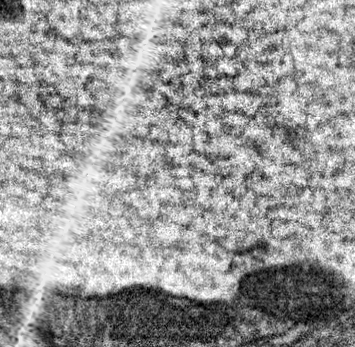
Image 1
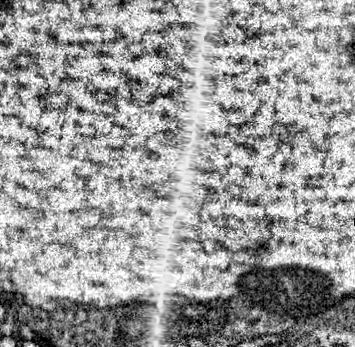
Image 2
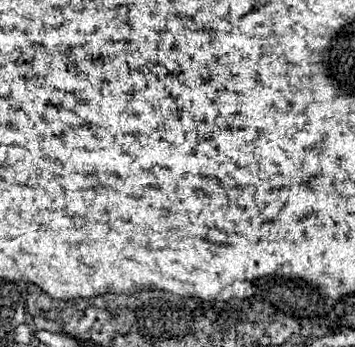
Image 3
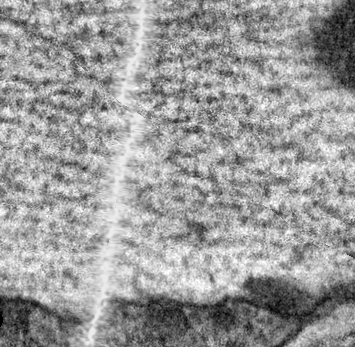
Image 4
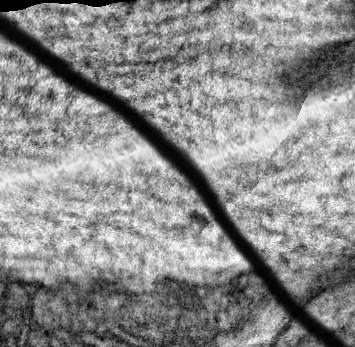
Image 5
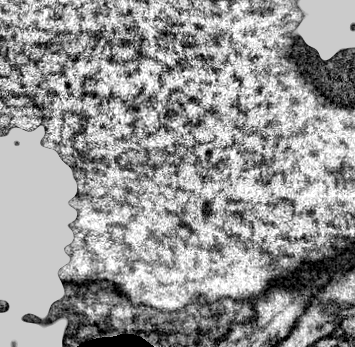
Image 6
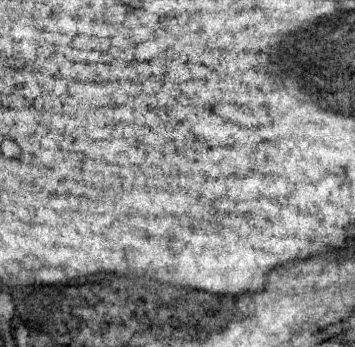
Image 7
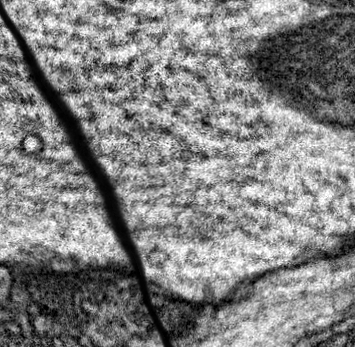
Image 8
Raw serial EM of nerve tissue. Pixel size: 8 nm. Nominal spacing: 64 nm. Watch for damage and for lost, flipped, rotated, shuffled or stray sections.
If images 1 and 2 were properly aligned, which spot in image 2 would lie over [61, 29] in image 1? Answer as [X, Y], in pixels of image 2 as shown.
[62, 31]

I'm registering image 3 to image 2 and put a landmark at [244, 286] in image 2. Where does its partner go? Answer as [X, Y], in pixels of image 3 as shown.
[259, 289]

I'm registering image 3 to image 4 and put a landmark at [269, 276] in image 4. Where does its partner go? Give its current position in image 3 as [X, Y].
[274, 273]

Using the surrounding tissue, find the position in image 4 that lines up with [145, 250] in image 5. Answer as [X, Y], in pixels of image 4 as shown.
[140, 260]

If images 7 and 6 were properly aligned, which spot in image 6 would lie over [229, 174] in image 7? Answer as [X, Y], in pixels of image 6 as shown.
[224, 175]

